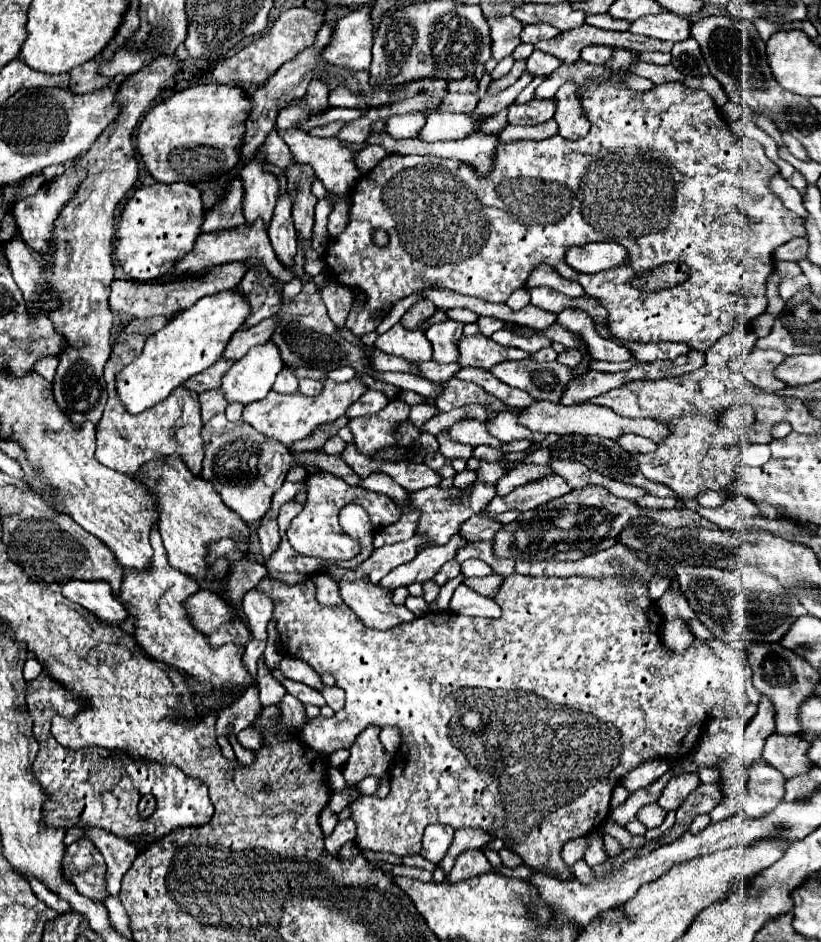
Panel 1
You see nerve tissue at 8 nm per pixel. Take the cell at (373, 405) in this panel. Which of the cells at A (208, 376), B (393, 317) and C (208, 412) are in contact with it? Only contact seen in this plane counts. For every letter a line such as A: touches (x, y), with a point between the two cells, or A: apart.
A: apart
B: apart
C: apart

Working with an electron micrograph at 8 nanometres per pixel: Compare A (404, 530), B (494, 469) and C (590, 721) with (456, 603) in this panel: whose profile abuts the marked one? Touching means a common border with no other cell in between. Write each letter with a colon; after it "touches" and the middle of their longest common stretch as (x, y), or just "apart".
A: apart
B: apart
C: touches (481, 616)

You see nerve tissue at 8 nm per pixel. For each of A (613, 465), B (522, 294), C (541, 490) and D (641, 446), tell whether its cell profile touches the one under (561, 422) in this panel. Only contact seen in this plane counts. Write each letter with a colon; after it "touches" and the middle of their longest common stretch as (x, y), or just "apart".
A: touches (589, 436)
B: apart
C: apart
D: touches (637, 434)

